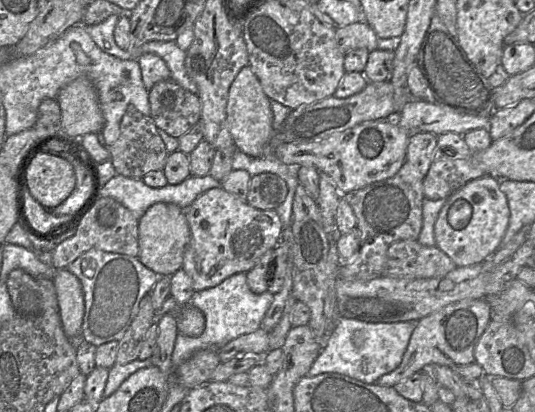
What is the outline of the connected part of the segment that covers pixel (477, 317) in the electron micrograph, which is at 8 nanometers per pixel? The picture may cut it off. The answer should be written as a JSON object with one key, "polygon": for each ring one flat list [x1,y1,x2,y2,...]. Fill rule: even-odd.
{"polygon":[[484,298,451,303,420,319,412,332,400,365,381,376,375,383,395,386,413,374,427,370,430,364,448,366,462,378,479,379,484,372,474,358,474,348,491,319,491,307]]}

